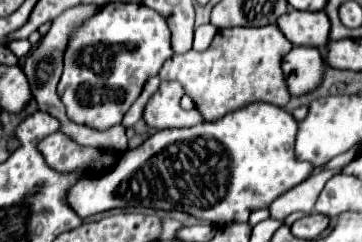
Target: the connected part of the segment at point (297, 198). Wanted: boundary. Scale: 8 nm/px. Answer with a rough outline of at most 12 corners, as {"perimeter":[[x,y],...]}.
{"perimeter":[[343,167],[317,172],[269,206],[271,218],[313,212],[325,182]]}

